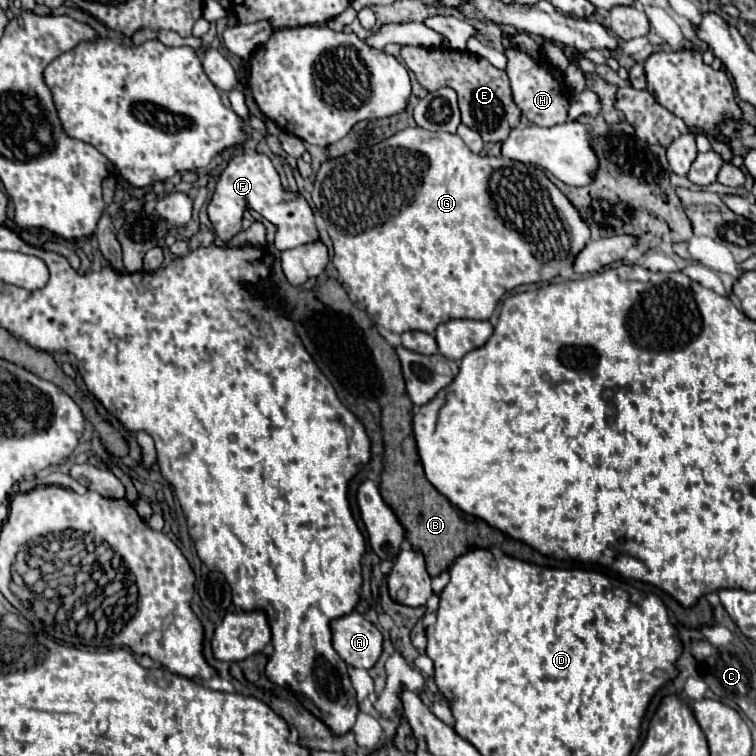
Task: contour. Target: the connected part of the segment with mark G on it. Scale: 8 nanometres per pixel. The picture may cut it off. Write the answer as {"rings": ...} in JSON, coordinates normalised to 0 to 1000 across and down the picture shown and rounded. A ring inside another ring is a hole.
{"rings":[[[540,168],[534,173],[521,176],[516,184],[503,187],[495,194],[463,200],[458,205],[429,213],[418,229],[413,266],[415,266],[418,276],[426,282],[426,290],[431,292],[431,306],[442,324],[439,348],[447,356],[447,364],[452,366],[455,377],[463,382],[463,390],[487,414],[492,427],[497,427],[519,440],[534,440],[534,438],[574,440],[577,430],[590,427],[595,422],[648,422],[661,393],[669,385],[675,385],[685,377],[696,377],[696,374],[728,372],[730,366],[735,366],[741,361],[741,356],[754,353],[759,340],[767,335],[767,329],[780,319],[780,303],[765,287],[757,269],[720,231],[720,226],[714,226],[706,218],[693,218],[693,216],[667,210],[667,208],[630,205],[614,192],[614,187],[606,179],[571,176],[558,168]],[[728,316],[749,316],[749,327],[733,327],[733,321],[728,321]]]}

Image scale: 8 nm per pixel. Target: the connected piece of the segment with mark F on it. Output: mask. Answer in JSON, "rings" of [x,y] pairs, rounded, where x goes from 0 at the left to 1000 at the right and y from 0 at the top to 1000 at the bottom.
{"rings":[[[312,202],[299,224],[291,229],[283,258],[275,269],[275,287],[278,295],[288,311],[288,316],[302,319],[310,311],[315,311],[320,306],[320,284],[323,279],[339,279],[344,282],[349,290],[354,290],[360,298],[365,298],[365,329],[368,332],[378,332],[394,324],[405,324],[405,321],[418,321],[423,316],[421,303],[415,298],[415,284],[410,271],[405,269],[405,263],[397,255],[386,255],[378,253],[370,242],[370,231],[362,224],[360,213],[347,205],[347,202]]]}

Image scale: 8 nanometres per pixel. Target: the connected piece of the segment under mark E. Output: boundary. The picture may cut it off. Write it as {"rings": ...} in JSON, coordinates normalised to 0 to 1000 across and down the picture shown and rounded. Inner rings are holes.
{"rings":[[[532,60],[529,73],[534,78],[534,86],[550,99],[550,107],[563,120],[595,115],[606,123],[611,163],[622,171],[630,171],[640,187],[661,189],[672,181],[672,173],[685,165],[688,144],[677,134],[672,99],[669,94],[656,91],[640,75],[632,75],[622,67],[598,67],[587,62],[548,62],[548,60]]]}

